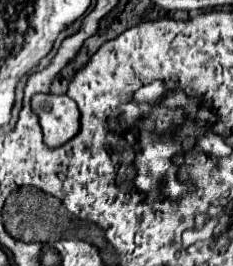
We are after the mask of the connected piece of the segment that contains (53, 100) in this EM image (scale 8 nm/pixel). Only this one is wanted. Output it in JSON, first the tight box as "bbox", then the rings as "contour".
{"bbox":[31,95,79,147],"contour":[[[35,95],[31,105],[39,115],[47,147],[61,147],[79,133],[79,109],[67,95]]]}

